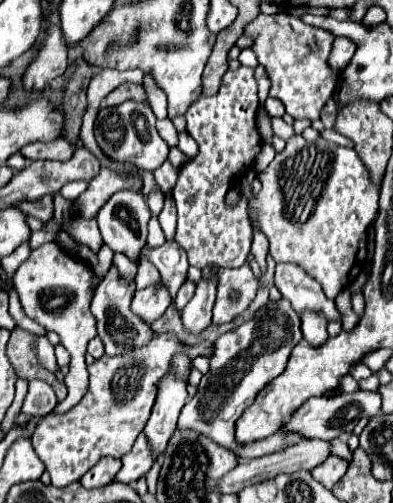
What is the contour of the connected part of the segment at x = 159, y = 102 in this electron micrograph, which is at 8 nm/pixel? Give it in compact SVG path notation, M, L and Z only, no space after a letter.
M144 73L144 81L142 81L148 101L152 105L152 111L156 113L158 119L166 117L166 95L162 93L162 89L158 89L158 85L154 85L154 77L148 77L148 73Z

